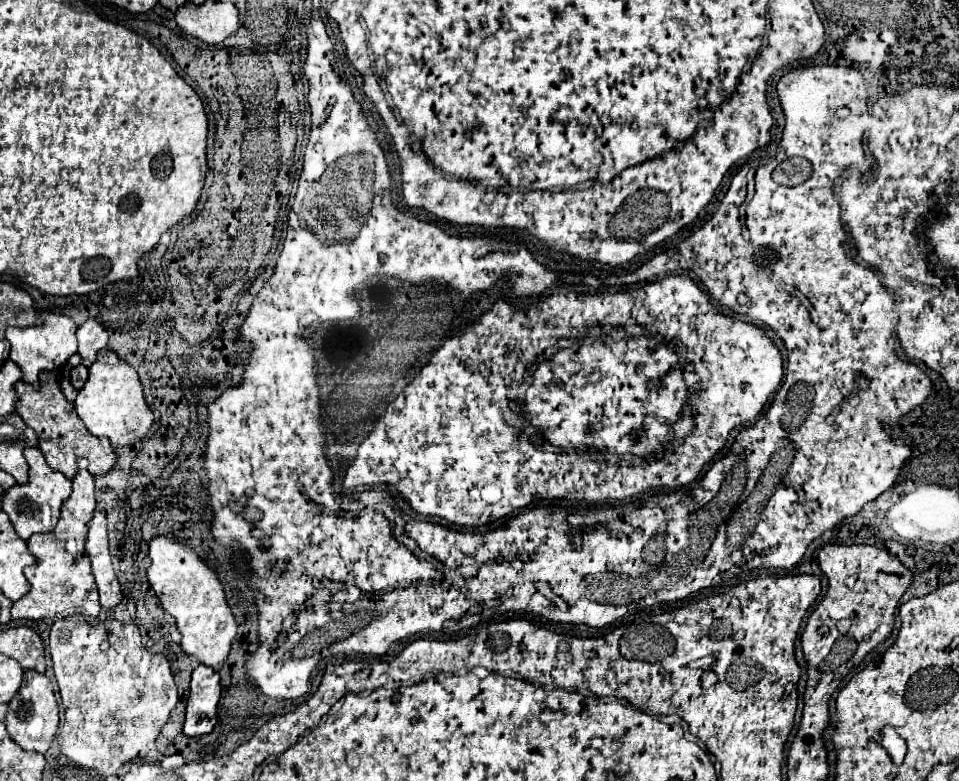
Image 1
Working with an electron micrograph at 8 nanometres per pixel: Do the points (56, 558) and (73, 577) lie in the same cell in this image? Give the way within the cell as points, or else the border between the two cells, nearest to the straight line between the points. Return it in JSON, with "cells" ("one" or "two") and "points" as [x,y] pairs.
{"cells":"one","points":[[63,569]]}

